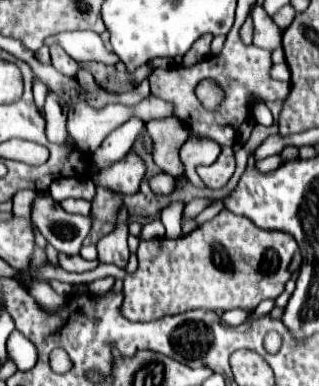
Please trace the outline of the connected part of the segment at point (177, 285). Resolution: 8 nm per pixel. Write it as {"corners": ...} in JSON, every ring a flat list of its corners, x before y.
{"corners":[[221,210,215,218,207,220,205,224,195,228,191,234,181,236,177,240,169,240,169,238,141,240,139,242,139,252,137,252,139,254,139,268,137,268,135,274,127,274,125,270,115,268,113,264,99,264,95,270,73,274,73,272,65,272,61,266,51,264,49,260,45,262,45,266,39,266,39,268,29,266,21,274,29,276,29,278,43,278,43,280,57,278,57,280,73,284,73,286,89,284,89,282,93,282,97,278,103,278,103,276,123,278,125,300,123,300,123,312,121,314,127,320,145,322,145,320,155,320,155,318,163,318,163,316,181,314,181,312,195,310,195,308,209,308,209,310,255,308,261,300,267,300,267,298,275,300,285,290,285,282,291,278,289,264,291,264,297,250,299,250,297,242,291,234,257,228,249,218,231,214,229,210]]}

